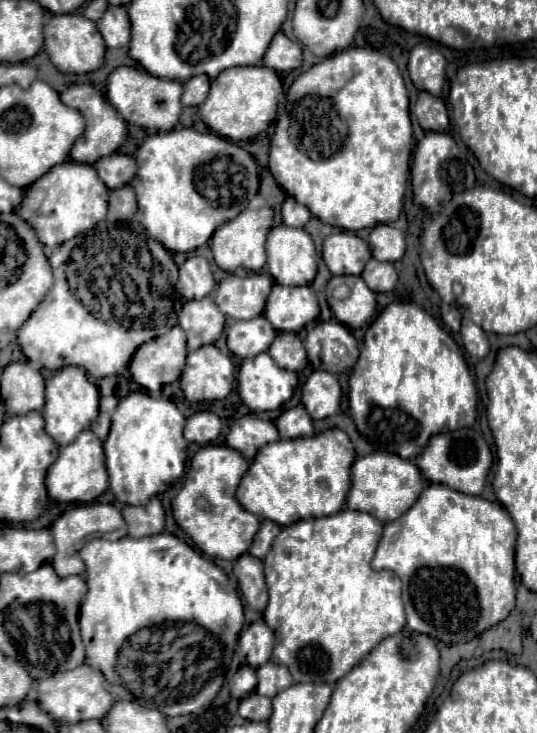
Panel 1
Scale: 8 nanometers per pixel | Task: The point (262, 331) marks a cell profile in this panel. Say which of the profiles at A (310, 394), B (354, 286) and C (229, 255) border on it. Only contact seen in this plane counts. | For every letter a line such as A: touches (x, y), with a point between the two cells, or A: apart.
A: apart
B: apart
C: apart

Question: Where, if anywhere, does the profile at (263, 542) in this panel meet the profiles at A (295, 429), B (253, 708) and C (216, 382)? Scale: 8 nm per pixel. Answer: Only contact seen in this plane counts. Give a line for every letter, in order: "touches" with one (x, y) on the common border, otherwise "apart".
A: apart
B: apart
C: apart

